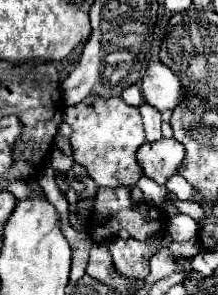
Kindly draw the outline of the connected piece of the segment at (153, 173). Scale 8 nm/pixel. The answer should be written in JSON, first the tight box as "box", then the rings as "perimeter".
{"box":[137,139,185,185],"perimeter":[[[161,139],[155,143],[145,143],[137,153],[143,173],[159,185],[165,185],[171,175],[177,173],[185,159],[185,149],[175,139]]]}

